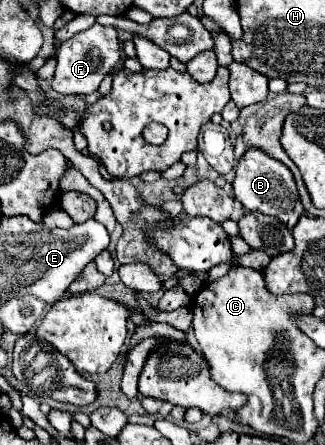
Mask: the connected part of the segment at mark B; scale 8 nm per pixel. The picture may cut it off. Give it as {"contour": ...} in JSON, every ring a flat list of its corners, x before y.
{"contour":[[247,149,245,155,239,159,237,173,233,179,233,197,247,211,261,211,261,213,267,213,271,217,277,217,289,229,293,229,295,223,299,221,299,217,305,213,305,209,299,201,299,195,297,195,293,175,289,173,289,169,283,163,261,153,259,149]]}

